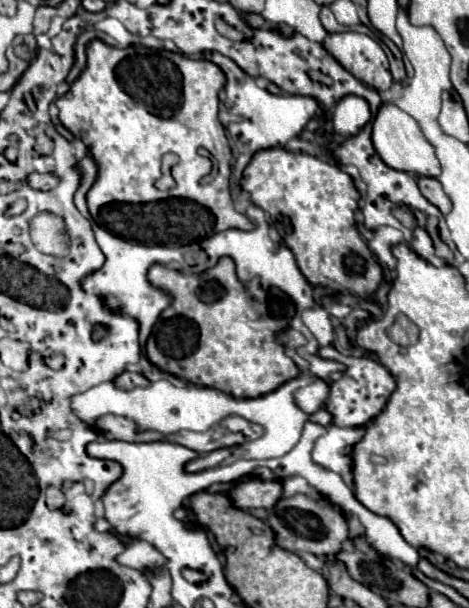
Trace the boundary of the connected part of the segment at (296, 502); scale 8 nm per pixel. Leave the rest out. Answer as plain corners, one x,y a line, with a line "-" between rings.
294,495
294,497
282,497
266,515
266,523
272,527
276,535
276,543
288,551
300,553
308,551
314,555
324,555
330,557
342,549
342,543
348,539
348,523
344,515
322,503
314,501
304,495

